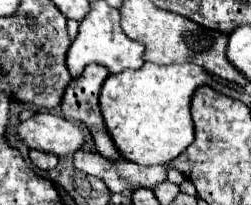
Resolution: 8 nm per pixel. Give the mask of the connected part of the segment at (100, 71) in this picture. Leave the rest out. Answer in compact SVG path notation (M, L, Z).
M90 64L82 72L80 78L74 78L70 82L60 106L66 118L80 120L90 128L96 148L104 158L108 158L110 162L118 162L122 160L122 156L116 144L112 142L112 136L102 120L102 110L100 110L100 100L98 100L102 84L108 78L108 74L110 72L106 68L98 64Z

